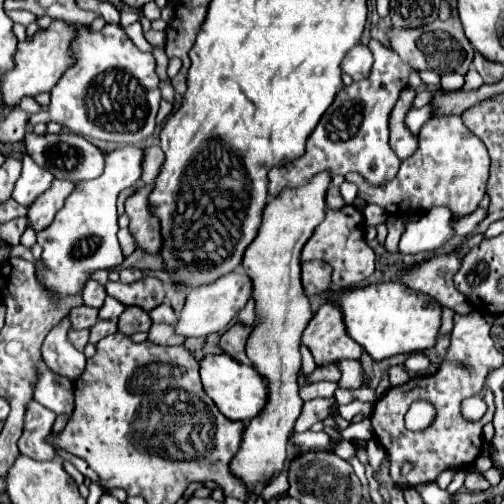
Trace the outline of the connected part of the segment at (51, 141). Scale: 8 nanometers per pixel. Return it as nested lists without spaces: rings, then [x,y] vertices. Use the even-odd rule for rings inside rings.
[[[67,130],[59,132],[59,134],[43,134],[37,136],[33,132],[27,132],[25,136],[25,144],[27,144],[27,154],[43,168],[51,170],[55,178],[59,180],[71,180],[71,182],[81,182],[81,180],[93,180],[97,176],[101,176],[105,160],[103,160],[103,152],[99,148],[95,148],[91,142],[87,142],[85,138],[71,134]]]

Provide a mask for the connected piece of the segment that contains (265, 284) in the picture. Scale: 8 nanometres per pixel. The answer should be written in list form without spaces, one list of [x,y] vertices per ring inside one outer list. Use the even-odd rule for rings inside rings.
[[[321,172],[307,186],[295,190],[287,188],[277,196],[277,200],[269,200],[263,210],[261,228],[253,244],[245,250],[241,262],[247,276],[253,280],[253,298],[257,304],[257,324],[247,342],[247,356],[253,360],[257,372],[269,380],[269,402],[245,428],[241,448],[229,464],[231,474],[245,484],[249,496],[255,488],[261,488],[283,470],[287,462],[287,442],[303,408],[303,400],[297,392],[297,372],[301,368],[299,342],[313,312],[301,288],[299,254],[317,224],[323,222],[329,180],[331,176]]]

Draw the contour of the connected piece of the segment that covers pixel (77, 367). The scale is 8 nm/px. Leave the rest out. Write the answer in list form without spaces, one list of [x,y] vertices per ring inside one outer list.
[[[65,318],[43,342],[43,362],[51,368],[51,372],[65,376],[71,382],[77,382],[81,372],[85,370],[85,354],[75,350],[67,340],[69,320]]]

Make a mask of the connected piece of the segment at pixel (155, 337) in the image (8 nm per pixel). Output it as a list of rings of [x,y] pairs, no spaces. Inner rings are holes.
[[[153,324],[149,330],[149,340],[155,344],[173,346],[173,344],[183,344],[185,337],[175,334],[173,326],[169,326],[169,324]]]

